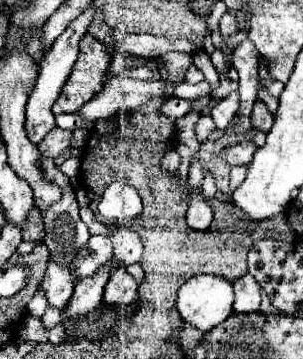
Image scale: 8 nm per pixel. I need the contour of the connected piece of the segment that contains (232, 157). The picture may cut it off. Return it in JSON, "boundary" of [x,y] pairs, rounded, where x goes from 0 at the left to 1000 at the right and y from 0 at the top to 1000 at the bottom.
{"boundary":[[[789,396],[789,401],[762,407],[756,418],[743,418],[736,440],[762,462],[815,462],[835,446],[842,423],[848,423],[848,401],[842,396]]]}

